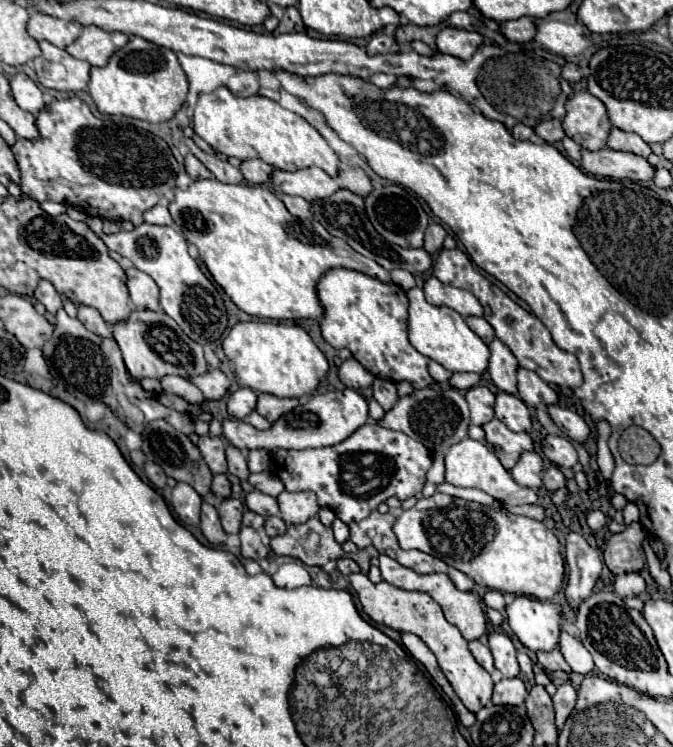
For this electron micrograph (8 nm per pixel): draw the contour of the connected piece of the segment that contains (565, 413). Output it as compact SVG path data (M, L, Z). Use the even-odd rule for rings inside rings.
M548 406L548 414L556 422L556 426L564 432L564 436L568 436L570 440L576 440L582 444L590 438L592 430L580 414L566 410L566 408L560 408L560 406Z

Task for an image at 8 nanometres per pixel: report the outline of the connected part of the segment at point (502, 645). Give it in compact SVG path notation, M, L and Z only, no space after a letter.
M500 632L490 634L488 640L490 640L488 644L490 644L492 656L494 656L496 668L502 672L504 678L516 678L520 674L520 666L516 660L514 642L506 634L500 634Z

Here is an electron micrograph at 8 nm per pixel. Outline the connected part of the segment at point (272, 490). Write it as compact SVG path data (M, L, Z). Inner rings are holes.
M260 472L260 474L250 474L248 476L248 484L252 484L256 490L268 494L268 496L278 496L284 490L284 484L280 482L278 476L270 474L270 472Z

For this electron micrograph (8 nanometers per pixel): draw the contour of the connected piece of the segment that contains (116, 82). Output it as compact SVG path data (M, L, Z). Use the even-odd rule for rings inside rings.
M132 36L124 48L110 56L106 66L94 66L90 70L88 94L102 114L122 114L146 122L164 122L184 104L188 96L188 80L172 50L156 46L140 36Z

